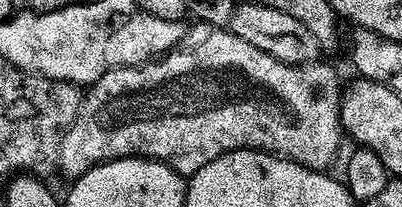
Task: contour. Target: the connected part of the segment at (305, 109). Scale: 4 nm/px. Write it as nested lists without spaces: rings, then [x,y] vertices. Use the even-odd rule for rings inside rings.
[[[196,22],[193,25],[189,32],[187,29],[183,33],[180,43],[175,48],[167,54],[161,55],[155,62],[112,68],[106,74],[102,74],[102,78],[98,78],[96,83],[83,93],[76,117],[68,128],[63,129],[60,137],[58,168],[61,168],[68,175],[68,178],[86,174],[94,165],[103,161],[124,160],[128,156],[139,156],[145,160],[160,160],[162,163],[170,165],[178,175],[190,178],[195,172],[202,170],[202,166],[206,166],[206,162],[239,148],[254,148],[261,152],[270,152],[274,156],[292,160],[295,164],[317,170],[327,169],[335,161],[336,151],[340,149],[342,143],[342,129],[340,127],[342,83],[340,84],[339,74],[330,65],[320,64],[321,62],[284,64],[278,58],[258,50],[258,46],[250,46],[250,42],[238,38],[238,34],[234,34],[227,27],[213,26],[203,22]]]

